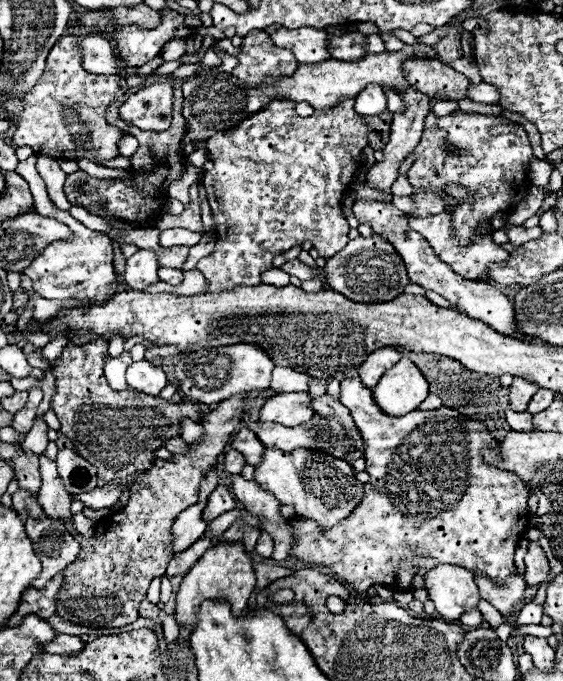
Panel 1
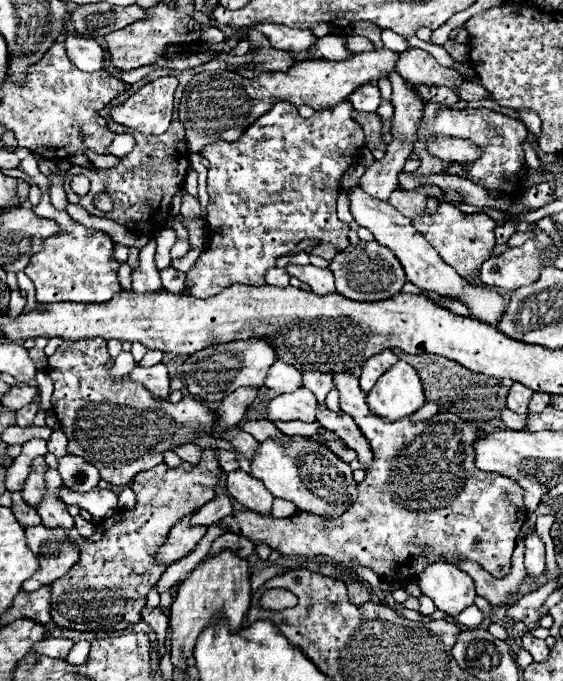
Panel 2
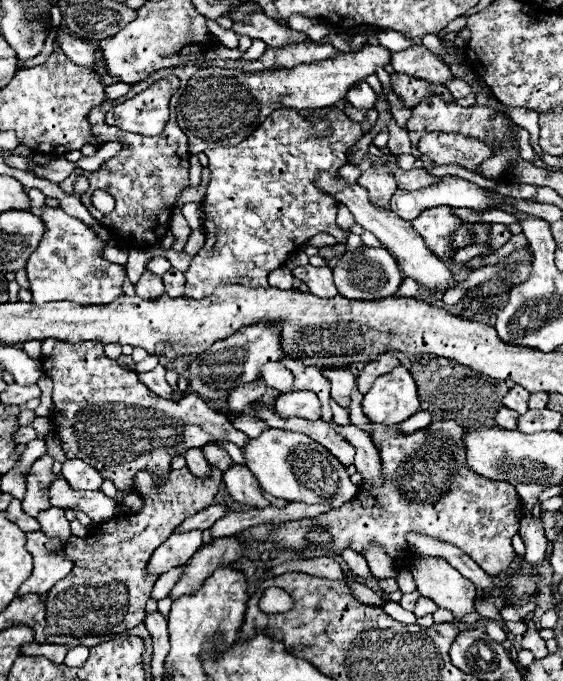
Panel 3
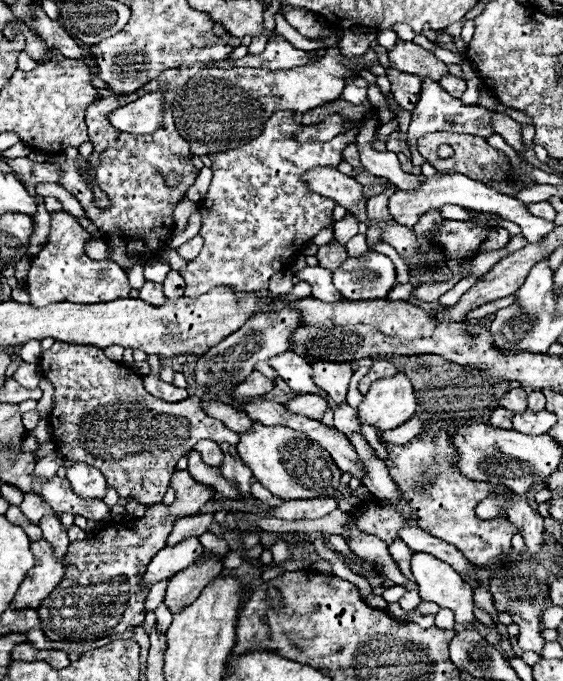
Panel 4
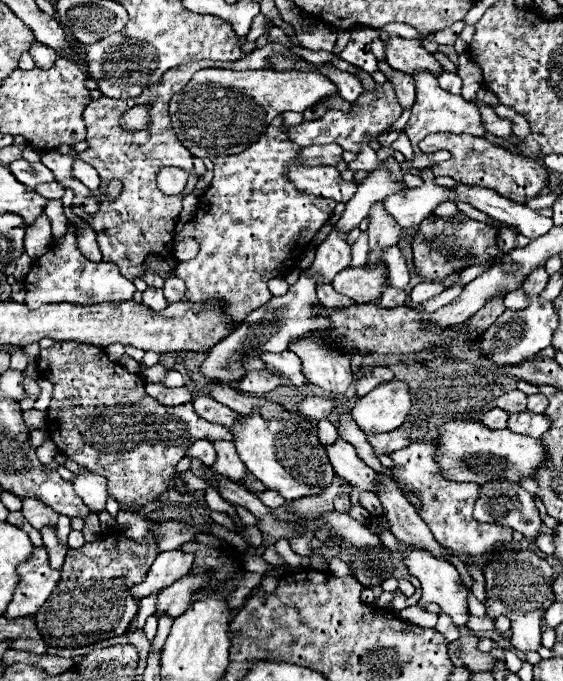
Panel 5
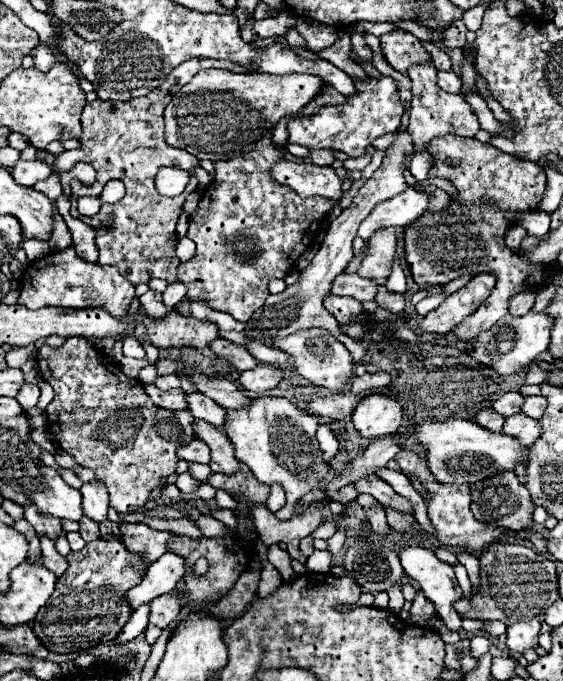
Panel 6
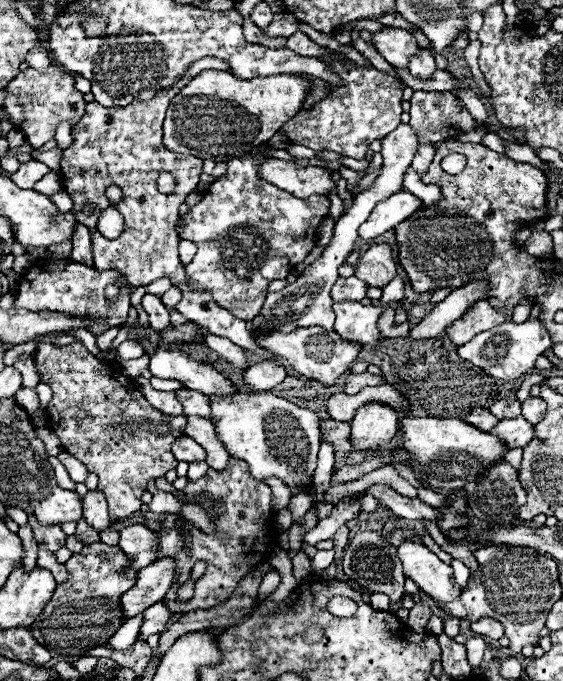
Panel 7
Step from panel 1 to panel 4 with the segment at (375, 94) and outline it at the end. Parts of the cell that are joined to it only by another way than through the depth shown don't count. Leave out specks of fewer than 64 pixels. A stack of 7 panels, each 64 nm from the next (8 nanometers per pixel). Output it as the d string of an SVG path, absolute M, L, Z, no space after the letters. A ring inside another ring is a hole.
M354 76L354 78L348 78L346 84L344 84L344 90L342 90L342 100L350 102L350 104L364 104L368 102L368 96L366 96L366 80L360 78L360 76Z

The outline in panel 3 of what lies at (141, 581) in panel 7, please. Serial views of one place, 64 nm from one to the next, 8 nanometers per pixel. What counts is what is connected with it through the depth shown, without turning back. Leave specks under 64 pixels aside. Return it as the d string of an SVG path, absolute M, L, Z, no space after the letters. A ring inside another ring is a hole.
M192 530L184 534L172 534L148 562L148 574L162 576L178 566L184 566L202 548L202 532Z

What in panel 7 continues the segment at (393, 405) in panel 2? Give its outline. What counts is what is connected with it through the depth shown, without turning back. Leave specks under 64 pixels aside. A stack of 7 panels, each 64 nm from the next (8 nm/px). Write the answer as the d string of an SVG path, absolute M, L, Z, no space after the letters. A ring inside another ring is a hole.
M366 404L350 422L350 444L354 450L376 452L398 432L398 414L384 404Z

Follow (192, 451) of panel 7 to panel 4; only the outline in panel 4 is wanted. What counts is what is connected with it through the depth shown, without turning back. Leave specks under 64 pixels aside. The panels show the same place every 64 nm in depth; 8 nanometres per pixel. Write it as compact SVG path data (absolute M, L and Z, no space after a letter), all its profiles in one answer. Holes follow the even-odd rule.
M200 440L200 442L194 446L194 450L200 452L202 460L204 460L208 466L216 466L216 468L218 468L218 466L222 464L224 454L222 454L222 450L220 450L220 446L218 446L216 442L212 442L212 440Z

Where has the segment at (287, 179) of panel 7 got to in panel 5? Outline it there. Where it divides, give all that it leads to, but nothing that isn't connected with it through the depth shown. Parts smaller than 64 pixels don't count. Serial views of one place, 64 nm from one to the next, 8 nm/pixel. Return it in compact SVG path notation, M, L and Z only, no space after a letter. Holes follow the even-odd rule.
M292 164L286 170L286 178L294 184L298 184L302 180L302 194L332 198L336 202L348 202L356 194L356 184L344 182L340 172L334 166Z

